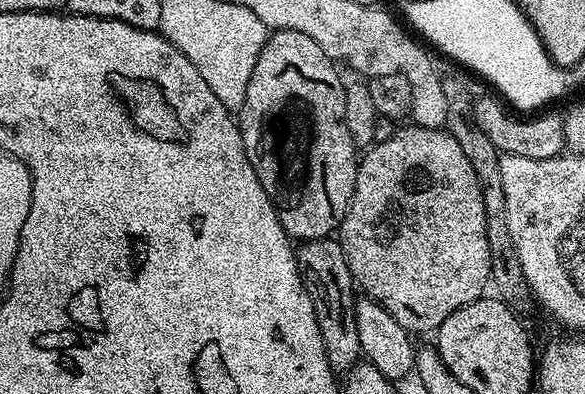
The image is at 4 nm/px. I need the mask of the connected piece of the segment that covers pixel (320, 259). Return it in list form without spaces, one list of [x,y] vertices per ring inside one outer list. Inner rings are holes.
[[[339,239],[303,241],[296,248],[296,265],[300,267],[300,276],[310,294],[310,302],[314,302],[314,318],[318,318],[326,358],[333,372],[347,374],[361,359],[362,353],[358,342],[358,321],[354,319],[358,292]]]

